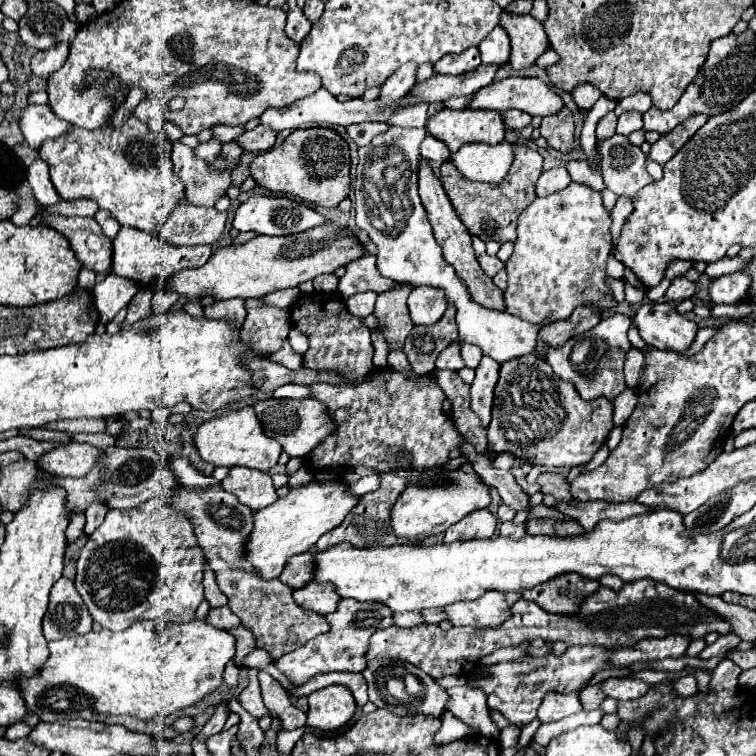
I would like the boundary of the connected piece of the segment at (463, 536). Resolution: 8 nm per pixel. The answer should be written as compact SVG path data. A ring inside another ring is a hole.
M479 509L463 517L459 523L451 525L451 529L445 531L443 543L469 541L469 539L491 539L495 529L497 529L497 519L487 509Z

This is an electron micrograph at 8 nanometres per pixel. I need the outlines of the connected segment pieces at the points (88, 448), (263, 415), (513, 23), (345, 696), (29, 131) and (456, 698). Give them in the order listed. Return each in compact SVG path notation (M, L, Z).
M69 443L59 445L57 449L43 453L39 457L39 463L49 473L57 473L59 477L87 477L87 473L93 469L93 465L99 463L103 457L103 451L99 447L93 447L89 443Z
M309 397L309 399L263 399L255 403L257 419L261 421L261 427L265 435L279 441L283 451L291 457L305 457L317 443L321 443L333 429L333 423L329 421L325 407L321 401Z
M503 11L499 25L511 39L509 63L513 65L513 69L529 67L547 49L547 35L543 31L543 25L535 17Z
M329 685L309 695L307 725L319 731L337 731L351 721L357 703L345 685Z
M29 105L21 113L21 129L31 147L39 147L47 139L61 137L71 127L73 125L69 121L55 117L49 105Z
M463 685L463 687L451 687L451 689L447 689L447 693L449 693L447 709L457 719L461 719L469 727L477 729L481 737L487 737L493 741L499 739L499 727L495 725L495 721L489 715L487 695L481 689Z

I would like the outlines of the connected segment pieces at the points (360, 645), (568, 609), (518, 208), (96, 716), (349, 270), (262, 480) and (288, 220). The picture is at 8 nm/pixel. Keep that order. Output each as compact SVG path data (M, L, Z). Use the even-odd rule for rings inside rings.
M341 599L335 613L327 615L327 623L331 629L311 641L307 645L301 645L295 649L295 653L287 653L287 657L281 657L279 661L273 661L273 665L291 681L291 687L297 689L305 685L311 677L319 673L329 671L349 671L349 673L361 673L365 669L365 653L369 645L369 637L385 627L391 627L391 609L387 609L381 603L361 603L355 599Z
M577 573L553 577L535 589L523 589L523 597L539 603L549 613L575 613L579 603L599 589L599 581L587 581Z
M513 143L513 147L515 147L515 161L507 177L503 179L503 185L487 185L487 183L469 181L453 167L451 161L445 161L441 165L441 183L447 197L453 203L453 209L457 211L457 215L461 217L469 233L483 241L497 241L497 243L515 241L517 217L537 197L535 183L543 171L543 157L539 155L539 151L519 145L519 143Z
M193 619L189 623L183 623L183 625L177 625L177 623L161 623L161 621L137 621L135 625L123 629L123 631L105 631L101 629L99 633L95 631L89 631L85 635L79 635L79 637L67 637L67 639L59 639L59 641L51 641L49 643L49 659L43 663L43 667L39 669L39 673L35 673L33 677L23 677L21 679L21 695L25 699L25 705L27 705L27 713L37 713L41 721L47 721L47 723L55 723L55 721L71 721L71 719L87 719L87 721L103 721L105 717L111 717L111 715L131 715L131 717L137 717L137 719L149 719L153 715L171 715L183 707L189 707L193 703L197 703L199 699L203 699L207 693L215 691L221 683L223 683L223 669L227 665L227 661L235 655L235 637L229 633L229 631L221 631L221 629L215 629L213 625L209 625L207 621L199 621L199 619Z
M363 249L361 257L345 265L345 275L339 279L339 295L343 299L361 293L361 291L377 291L383 293L391 289L395 281L389 281L381 277L381 273L375 267L375 255L371 255L367 249Z
M231 467L229 475L221 481L221 485L225 491L233 493L239 503L251 507L253 511L269 507L279 499L271 475L247 467Z
M249 197L245 203L241 203L235 211L235 219L233 219L233 227L237 231L257 231L259 235L293 235L293 233L301 233L307 229L313 229L317 225L323 225L327 219L313 211L311 207L287 199L287 197Z

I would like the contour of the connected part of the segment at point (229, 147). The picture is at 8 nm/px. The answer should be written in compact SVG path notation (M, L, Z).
M234 141L225 143L221 150L221 156L232 163L236 163L239 160L242 153L243 150Z

